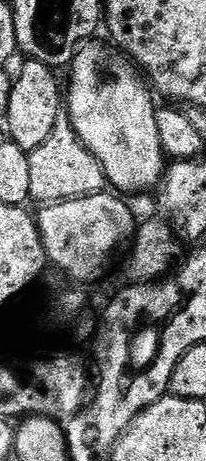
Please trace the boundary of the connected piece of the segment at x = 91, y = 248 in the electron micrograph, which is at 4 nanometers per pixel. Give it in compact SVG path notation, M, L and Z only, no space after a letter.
M104 190L42 205L37 212L37 221L48 261L75 280L97 279L110 266L115 251L132 239L137 224L131 217L130 206L122 199L126 200L114 191Z

